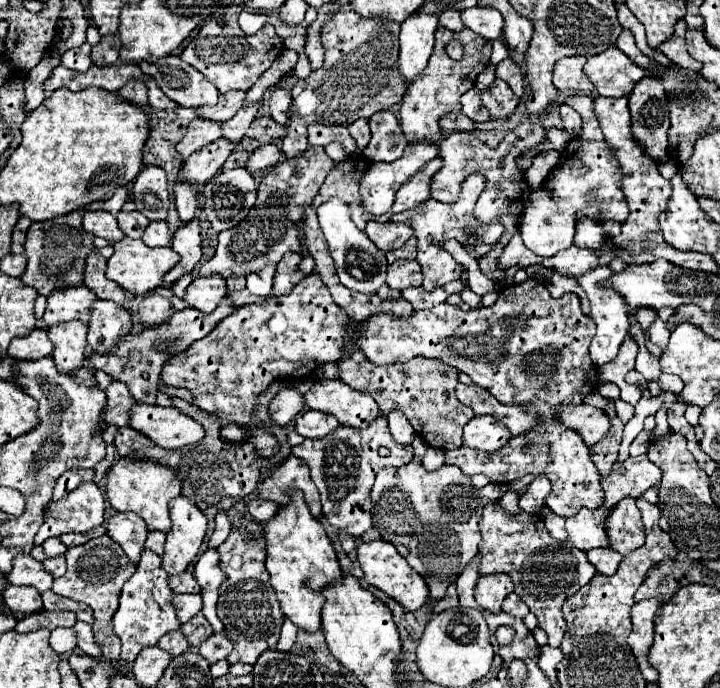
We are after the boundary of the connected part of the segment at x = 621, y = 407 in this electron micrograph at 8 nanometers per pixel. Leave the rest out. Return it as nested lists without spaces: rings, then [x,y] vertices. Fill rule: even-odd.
[[[615,400],[615,408],[617,408],[617,416],[621,418],[623,424],[627,424],[633,418],[633,406],[623,402],[623,400]]]

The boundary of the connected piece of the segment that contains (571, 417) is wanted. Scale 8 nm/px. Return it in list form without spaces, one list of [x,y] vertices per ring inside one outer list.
[[[577,404],[577,406],[557,406],[555,420],[559,420],[565,428],[575,430],[587,446],[593,446],[597,440],[601,440],[609,432],[609,418],[603,410],[589,406],[589,404]]]

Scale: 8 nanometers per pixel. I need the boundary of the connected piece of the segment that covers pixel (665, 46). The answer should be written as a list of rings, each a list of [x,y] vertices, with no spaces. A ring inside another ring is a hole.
[[[679,20],[679,22],[675,24],[673,36],[671,36],[669,40],[665,40],[665,42],[659,46],[659,50],[661,50],[673,64],[677,64],[679,68],[701,70],[699,60],[691,58],[689,52],[687,52],[687,48],[685,48],[685,30],[687,30],[685,20]]]

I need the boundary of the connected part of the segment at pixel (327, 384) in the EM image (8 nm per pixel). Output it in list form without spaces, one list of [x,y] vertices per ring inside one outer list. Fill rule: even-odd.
[[[317,380],[305,394],[305,402],[311,410],[333,414],[343,426],[367,428],[377,416],[377,402],[363,392],[339,380]]]

